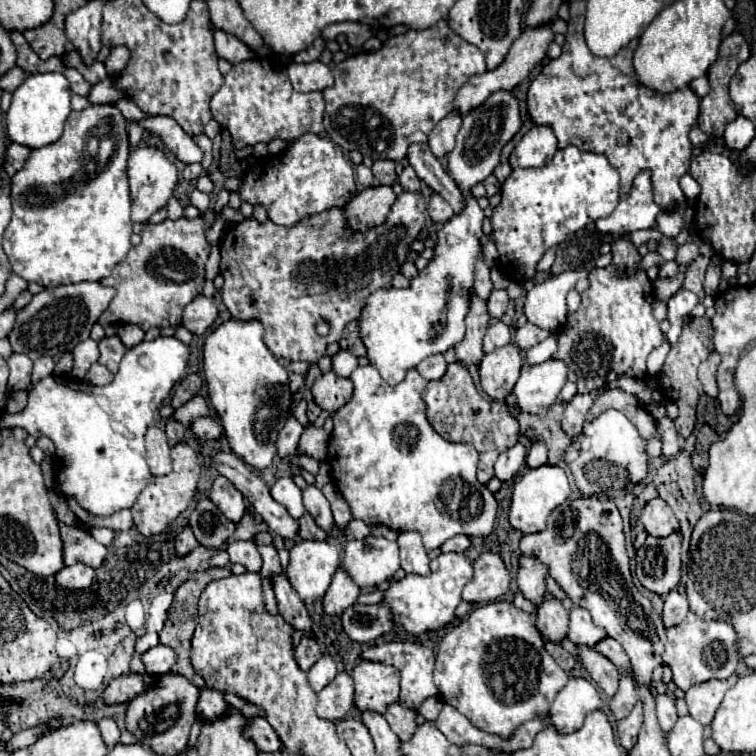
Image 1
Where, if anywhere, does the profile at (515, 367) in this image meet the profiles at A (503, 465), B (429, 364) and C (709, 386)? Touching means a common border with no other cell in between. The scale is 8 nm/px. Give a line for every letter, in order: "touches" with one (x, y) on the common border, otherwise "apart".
A: apart
B: apart
C: apart

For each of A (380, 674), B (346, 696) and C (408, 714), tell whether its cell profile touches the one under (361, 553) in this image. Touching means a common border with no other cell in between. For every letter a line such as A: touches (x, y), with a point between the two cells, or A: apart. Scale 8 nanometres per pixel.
A: apart
B: apart
C: apart

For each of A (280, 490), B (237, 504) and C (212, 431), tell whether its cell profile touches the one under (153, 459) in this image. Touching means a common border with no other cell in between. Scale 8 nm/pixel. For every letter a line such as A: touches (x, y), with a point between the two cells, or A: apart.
A: apart
B: apart
C: apart

